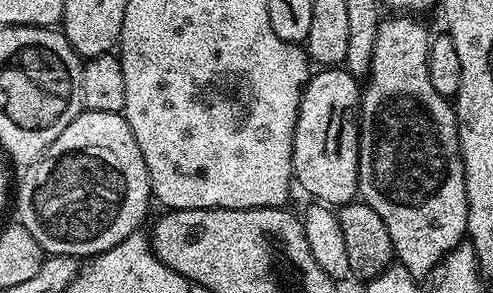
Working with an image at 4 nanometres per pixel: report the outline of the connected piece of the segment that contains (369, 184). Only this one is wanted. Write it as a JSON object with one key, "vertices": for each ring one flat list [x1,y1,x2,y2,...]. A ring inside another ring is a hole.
{"vertices":[[391,16,395,18,384,17,377,28,377,38,373,44,373,58,371,60,371,70,367,73,365,85,361,90,361,101,359,104,359,188,358,197,381,220,385,220,385,228,389,228,389,240,393,240,395,249,395,258,398,265,407,269,413,276,427,274,436,269,442,263,443,259,450,254,454,246,464,241,467,233,467,193,465,192,465,168,461,160,461,148,459,147,459,121,455,115,455,107,441,92,433,88,429,81,429,44,432,35,427,34,427,30,418,22,415,16]]}

